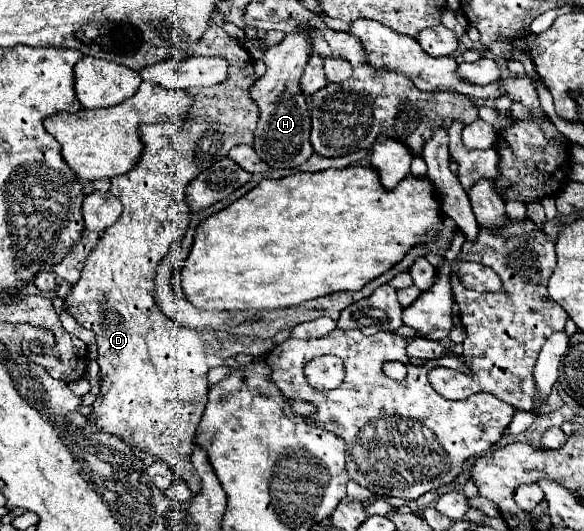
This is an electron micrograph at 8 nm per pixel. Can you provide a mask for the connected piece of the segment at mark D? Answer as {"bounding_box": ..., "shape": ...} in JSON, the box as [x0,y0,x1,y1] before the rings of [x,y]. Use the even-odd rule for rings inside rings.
{"bounding_box":[66,21,274,493],"shape":[[[214,21],[210,29],[202,35],[202,39],[190,47],[188,57],[212,55],[222,57],[230,65],[228,79],[208,89],[188,89],[192,97],[192,105],[182,127],[172,133],[172,123],[152,123],[140,125],[140,139],[144,143],[142,155],[132,171],[120,177],[112,177],[110,191],[120,199],[124,211],[118,221],[102,231],[98,245],[90,251],[80,281],[70,289],[66,297],[66,305],[70,307],[72,317],[86,329],[96,333],[98,343],[98,365],[102,373],[102,391],[93,404],[90,423],[96,425],[98,431],[118,435],[128,445],[136,445],[142,451],[156,455],[166,461],[178,479],[184,479],[192,493],[200,491],[200,479],[192,471],[190,453],[192,453],[192,435],[196,433],[206,401],[204,401],[204,381],[206,373],[212,367],[222,365],[226,359],[246,353],[252,357],[262,357],[274,349],[274,339],[260,337],[238,337],[220,331],[208,329],[186,329],[184,325],[176,325],[172,317],[164,315],[154,301],[154,277],[160,259],[168,253],[170,245],[174,245],[188,229],[190,209],[184,199],[186,185],[198,177],[212,163],[224,159],[228,151],[240,143],[254,143],[254,129],[258,123],[258,107],[250,97],[250,85],[256,81],[254,63],[250,59],[248,49],[244,49],[236,39],[232,39],[220,25]]]}

